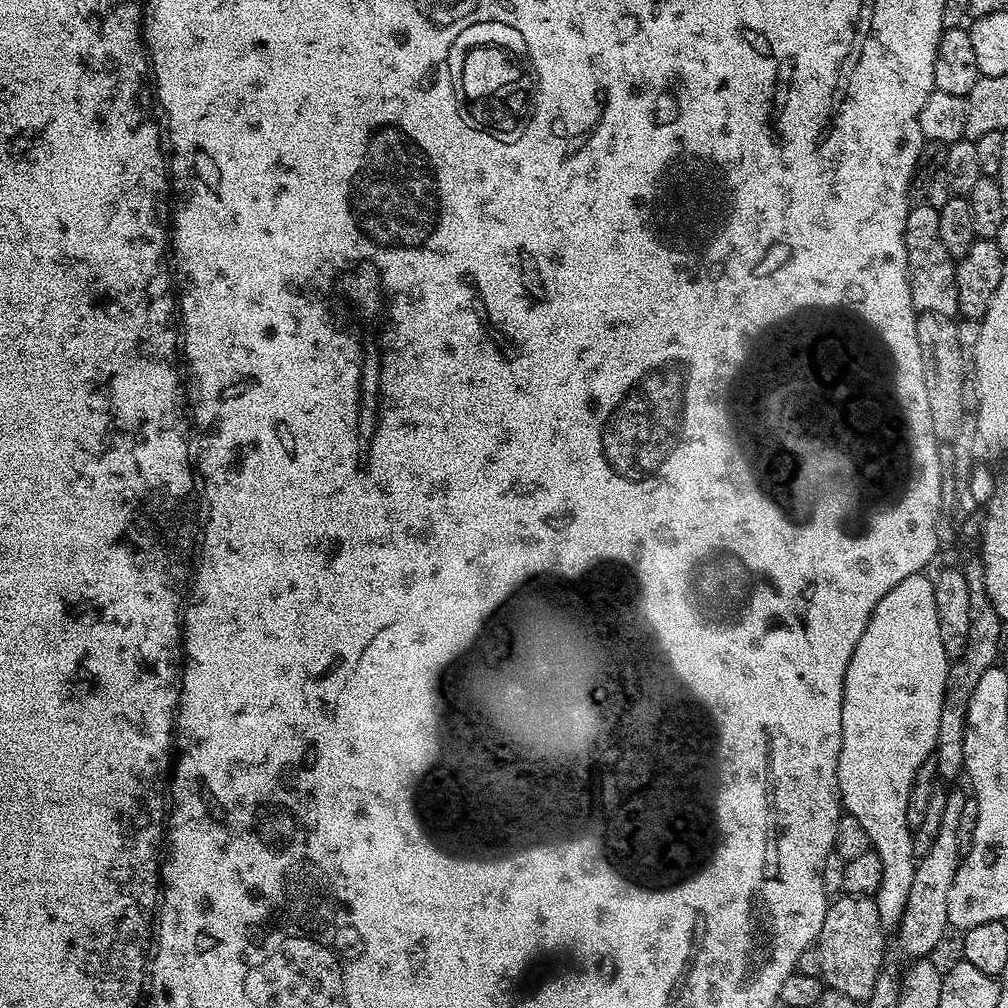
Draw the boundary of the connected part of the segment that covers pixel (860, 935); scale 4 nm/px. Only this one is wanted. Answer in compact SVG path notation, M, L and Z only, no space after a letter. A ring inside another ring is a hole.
M840 894L828 904L818 947L822 954L822 980L827 987L842 990L861 1002L874 994L884 964L886 929L878 918L878 906L870 896ZM884 964L884 965L883 965Z

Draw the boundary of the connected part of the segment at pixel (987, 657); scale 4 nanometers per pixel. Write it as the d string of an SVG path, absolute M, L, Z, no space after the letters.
M979 562L963 565L966 587L970 590L970 634L966 637L966 650L951 661L948 670L948 689L942 702L942 718L938 722L938 738L934 759L939 779L952 780L964 772L964 731L966 730L966 710L970 706L970 694L978 686L978 678L986 674L999 661L1004 636L1005 621L1000 619L990 594L986 594L984 565Z

